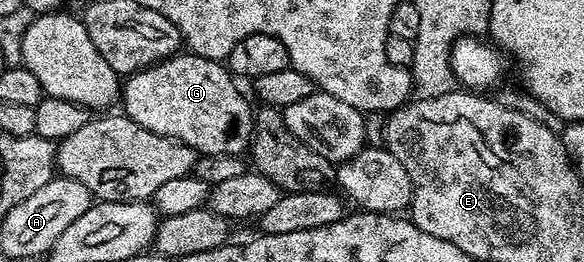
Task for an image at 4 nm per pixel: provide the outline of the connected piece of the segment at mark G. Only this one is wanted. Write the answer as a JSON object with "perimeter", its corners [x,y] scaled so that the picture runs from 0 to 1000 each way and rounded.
{"perimeter":[[[305,206],[286,229],[274,229],[241,275],[231,275],[211,321],[212,439],[221,443],[238,481],[274,519],[305,534],[346,595],[413,595],[428,561],[433,531],[435,401],[426,401],[406,355],[408,309],[401,302],[387,248],[377,229],[356,229],[329,206]]]}

